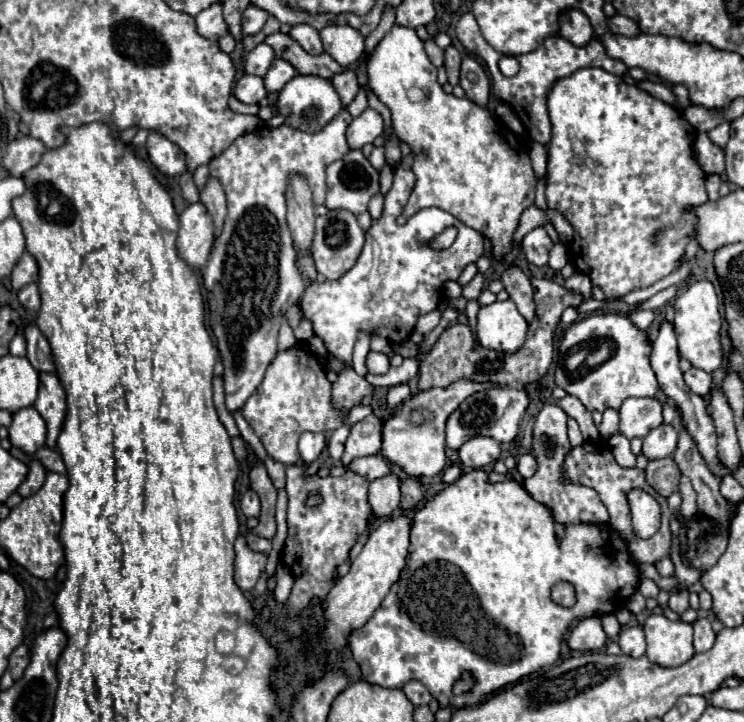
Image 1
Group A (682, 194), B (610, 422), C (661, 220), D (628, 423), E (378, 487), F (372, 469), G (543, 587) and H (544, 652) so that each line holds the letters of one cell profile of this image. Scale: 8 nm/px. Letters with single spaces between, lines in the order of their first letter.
A C
B
D
E
F
G H

